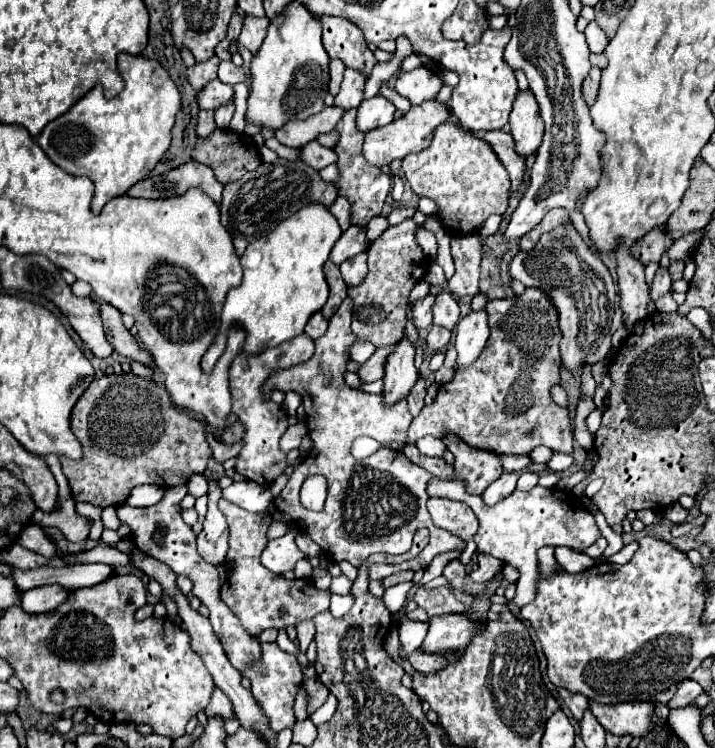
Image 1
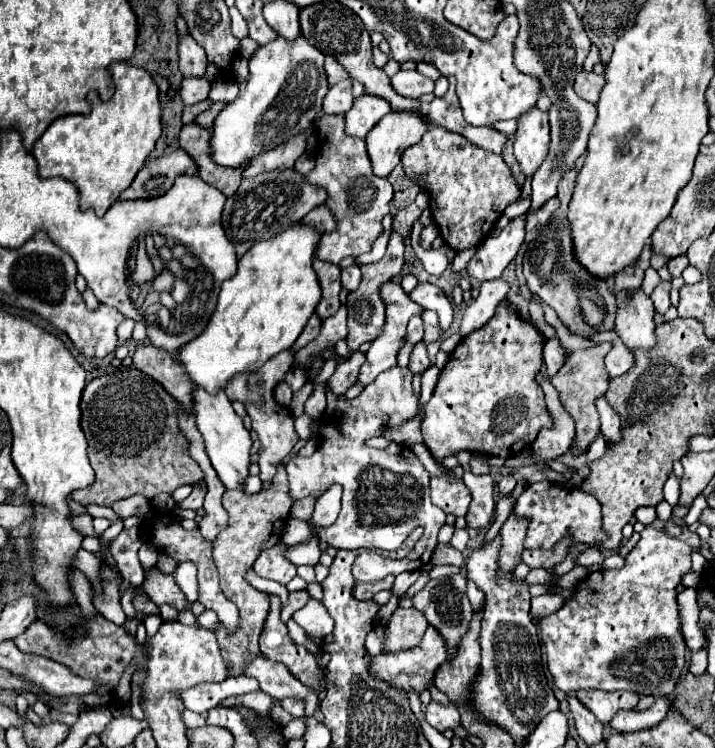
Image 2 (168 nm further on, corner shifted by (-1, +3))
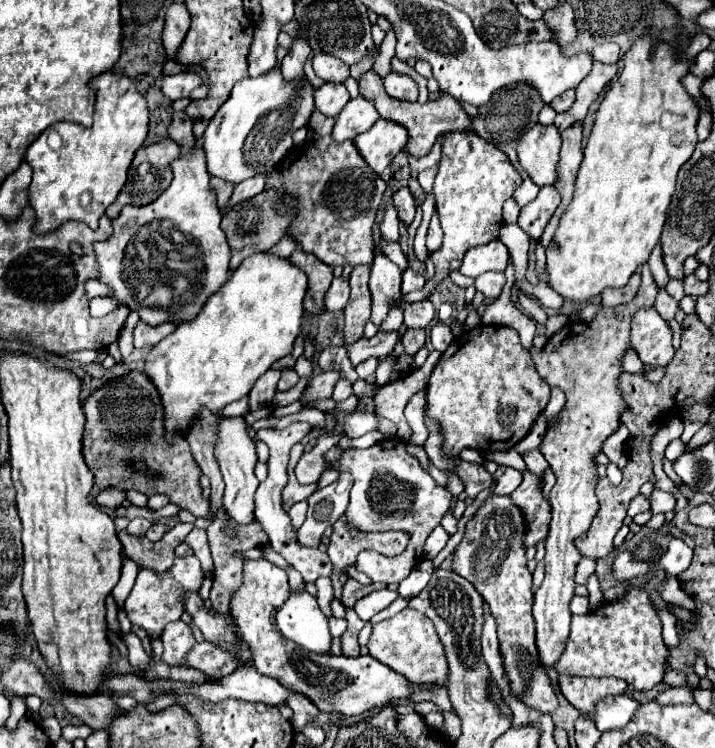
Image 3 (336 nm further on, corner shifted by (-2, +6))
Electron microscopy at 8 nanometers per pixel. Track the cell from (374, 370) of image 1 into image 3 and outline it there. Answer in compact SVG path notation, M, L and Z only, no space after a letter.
M321 372L315 374L309 386L303 390L299 400L317 400L317 398L331 398L333 386L339 380L339 372Z

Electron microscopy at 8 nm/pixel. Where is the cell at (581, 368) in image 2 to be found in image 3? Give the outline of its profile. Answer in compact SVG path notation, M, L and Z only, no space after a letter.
M645 268L641 273L641 286L637 296L629 304L617 308L601 308L591 322L567 322L559 332L555 332L543 350L531 346L531 356L537 366L537 372L551 386L557 386L565 392L565 408L549 422L547 432L543 434L541 454L549 462L551 470L557 476L557 482L549 494L552 519L549 536L545 540L545 580L535 592L533 618L537 628L537 652L539 662L545 670L553 668L565 650L569 638L571 610L569 602L575 594L575 572L581 554L575 548L574 540L586 532L599 510L595 496L595 486L599 480L595 456L601 452L603 442L621 426L621 414L627 410L627 404L619 390L619 376L623 374L621 358L631 348L629 330L631 318L637 310L653 306L659 288L650 271Z

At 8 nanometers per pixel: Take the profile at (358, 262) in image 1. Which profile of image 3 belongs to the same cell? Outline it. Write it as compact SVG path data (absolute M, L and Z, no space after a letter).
M335 278L325 294L325 308L329 312L339 312L345 308L347 300L349 300L349 282L345 282L343 278Z

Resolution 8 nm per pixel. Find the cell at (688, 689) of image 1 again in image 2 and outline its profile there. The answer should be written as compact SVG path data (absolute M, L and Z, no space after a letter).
M658 697L654 701L654 705L646 711L620 711L620 715L616 715L616 719L612 719L612 727L618 731L640 731L640 729L648 729L656 723L660 723L660 719L666 717L670 709L670 699L668 697Z

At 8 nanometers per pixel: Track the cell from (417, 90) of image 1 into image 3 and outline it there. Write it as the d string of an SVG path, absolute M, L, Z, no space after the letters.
M389 74L387 78L383 78L383 88L391 98L397 100L407 100L407 102L417 102L417 84L405 76L405 74Z

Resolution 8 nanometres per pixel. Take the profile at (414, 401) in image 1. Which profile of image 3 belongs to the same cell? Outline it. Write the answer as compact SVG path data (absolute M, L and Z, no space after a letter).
M407 328L403 334L403 344L405 344L405 354L413 356L423 344L425 344L427 332L419 330L419 328Z

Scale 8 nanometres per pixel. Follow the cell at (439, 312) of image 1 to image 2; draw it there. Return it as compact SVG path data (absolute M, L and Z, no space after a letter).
M418 283L418 287L412 291L410 299L414 303L418 303L420 307L424 309L432 309L438 313L438 321L440 321L440 327L446 331L454 319L454 307L452 307L452 301L450 297L438 287L438 285L432 285L432 283Z

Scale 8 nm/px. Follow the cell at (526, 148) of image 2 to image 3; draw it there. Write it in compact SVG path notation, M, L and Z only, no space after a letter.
M535 124L529 128L517 146L519 162L525 168L527 176L537 184L553 184L557 182L557 164L559 164L561 136L555 126Z

